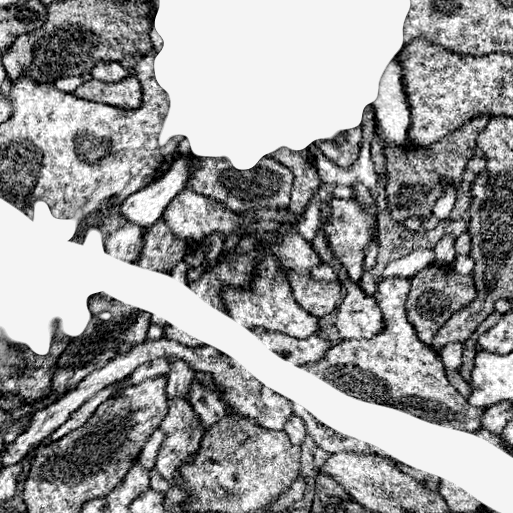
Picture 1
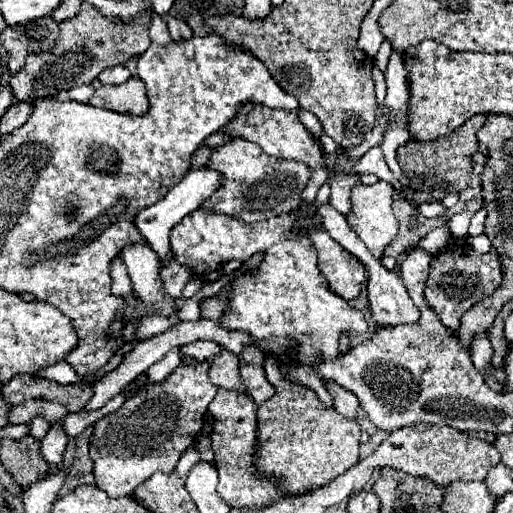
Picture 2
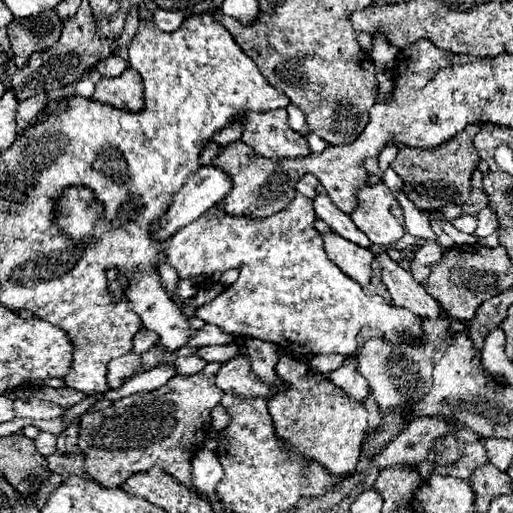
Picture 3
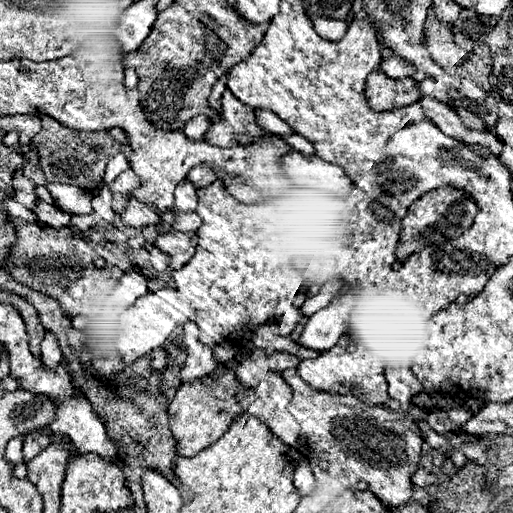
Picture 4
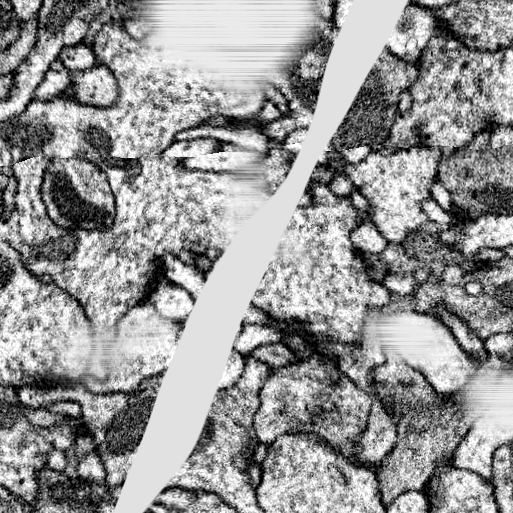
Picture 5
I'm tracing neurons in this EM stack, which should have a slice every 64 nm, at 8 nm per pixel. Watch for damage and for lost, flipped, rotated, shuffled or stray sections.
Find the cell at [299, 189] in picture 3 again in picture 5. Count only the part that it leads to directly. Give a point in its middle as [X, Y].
[341, 187]

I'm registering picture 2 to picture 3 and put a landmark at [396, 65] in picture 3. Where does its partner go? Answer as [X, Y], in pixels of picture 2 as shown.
[400, 62]

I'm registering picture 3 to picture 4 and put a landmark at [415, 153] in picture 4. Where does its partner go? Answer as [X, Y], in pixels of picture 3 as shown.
[98, 136]

